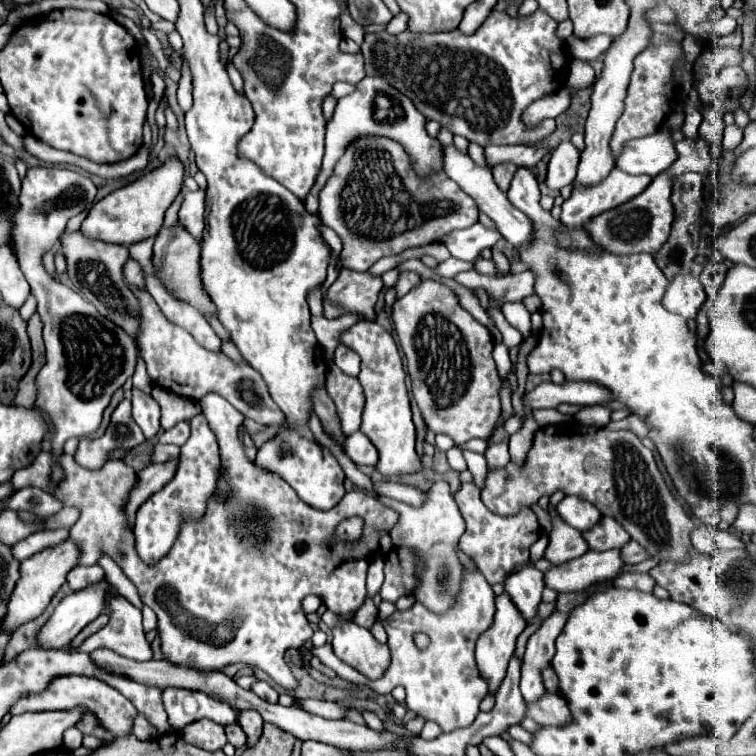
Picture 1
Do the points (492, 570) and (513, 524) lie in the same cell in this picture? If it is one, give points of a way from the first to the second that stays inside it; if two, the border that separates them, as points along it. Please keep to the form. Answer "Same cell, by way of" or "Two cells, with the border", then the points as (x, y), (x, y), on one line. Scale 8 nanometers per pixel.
Same cell, by way of (494, 547)

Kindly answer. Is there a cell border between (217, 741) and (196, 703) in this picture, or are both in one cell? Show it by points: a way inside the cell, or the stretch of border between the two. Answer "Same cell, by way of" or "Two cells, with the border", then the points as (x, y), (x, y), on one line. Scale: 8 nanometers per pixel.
Two cells, with the border (181, 732), (186, 725), (203, 718), (224, 726)

